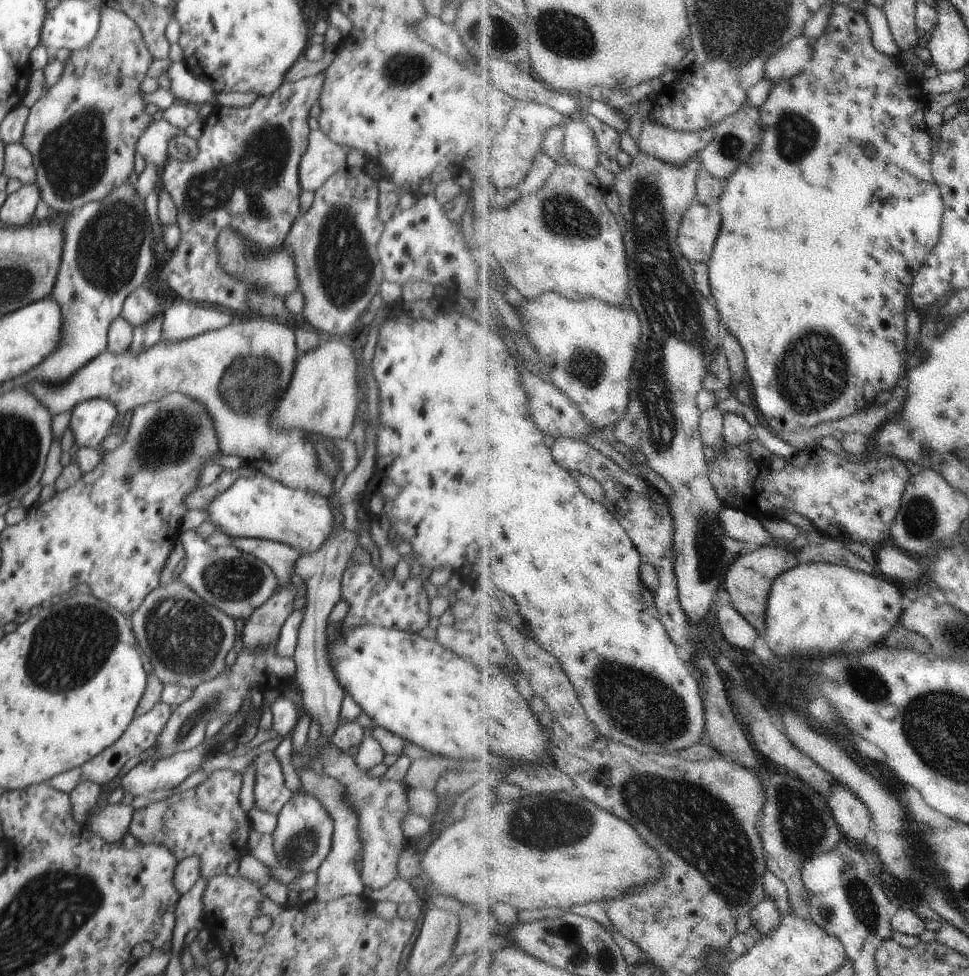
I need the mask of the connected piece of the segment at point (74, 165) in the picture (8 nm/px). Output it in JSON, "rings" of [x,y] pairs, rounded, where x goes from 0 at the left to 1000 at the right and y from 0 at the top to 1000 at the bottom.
{"rings":[[[102,3],[103,7],[103,27],[101,27],[101,35],[99,39],[95,41],[93,47],[85,49],[85,51],[76,51],[72,53],[72,59],[66,64],[66,72],[64,72],[64,78],[62,82],[52,88],[50,92],[45,93],[37,106],[30,111],[30,118],[27,127],[25,128],[25,134],[22,141],[22,147],[27,154],[33,159],[35,174],[37,174],[37,186],[39,193],[41,193],[42,204],[47,207],[47,209],[58,215],[58,217],[70,217],[74,218],[76,215],[85,213],[87,209],[91,207],[99,207],[99,205],[107,205],[116,195],[122,194],[122,191],[126,191],[128,186],[131,186],[132,181],[136,176],[138,176],[138,166],[140,166],[140,147],[149,134],[155,127],[159,125],[157,118],[150,114],[152,108],[151,102],[149,102],[149,94],[144,92],[146,85],[149,84],[153,78],[153,70],[158,64],[158,59],[151,47],[150,41],[147,39],[147,34],[144,33],[144,28],[142,25],[134,17],[132,17],[128,12],[122,11],[116,6],[110,6],[108,4]]]}

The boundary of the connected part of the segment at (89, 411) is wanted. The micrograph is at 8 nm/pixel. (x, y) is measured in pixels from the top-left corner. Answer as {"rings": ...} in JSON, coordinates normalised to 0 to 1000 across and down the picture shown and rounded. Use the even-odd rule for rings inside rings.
{"rings":[[[107,408],[84,412],[74,418],[70,440],[76,449],[74,463],[83,459],[101,459],[120,434],[122,418]]]}

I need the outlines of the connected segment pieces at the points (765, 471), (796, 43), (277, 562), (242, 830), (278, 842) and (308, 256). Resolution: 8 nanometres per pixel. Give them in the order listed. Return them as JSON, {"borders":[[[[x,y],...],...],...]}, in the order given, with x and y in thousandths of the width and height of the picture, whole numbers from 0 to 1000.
{"borders":[[[[747,451],[747,461],[733,474],[731,486],[741,508],[750,518],[761,518],[781,530],[800,529],[809,533],[809,525],[822,525],[834,531],[843,542],[857,551],[883,553],[891,558],[905,564],[914,554],[922,551],[922,541],[932,520],[933,509],[937,500],[937,494],[941,490],[941,484],[934,471],[912,467],[910,471],[902,473],[900,465],[896,471],[881,473],[875,469],[869,469],[867,465],[861,465],[852,461],[846,455],[834,458],[818,468],[807,484],[799,484],[794,472],[776,469],[774,454],[768,453],[764,457],[755,457],[751,451]]],[[[825,37],[811,46],[799,59],[795,59],[793,76],[788,82],[805,86],[826,78],[836,68],[840,57],[840,41],[834,37]]],[[[239,551],[239,559],[252,568],[261,568],[279,580],[285,588],[289,601],[303,595],[303,576],[310,571],[310,566],[291,557],[291,555],[277,552]]],[[[222,788],[215,797],[202,807],[191,811],[173,814],[168,820],[140,829],[136,833],[131,852],[134,852],[144,865],[167,865],[173,869],[184,883],[202,877],[206,881],[206,900],[216,903],[218,900],[233,894],[233,887],[247,881],[256,874],[256,857],[261,853],[257,834],[250,830],[246,814],[250,809],[250,793],[237,788]]],[[[319,811],[303,813],[301,818],[286,834],[285,850],[281,852],[283,874],[287,880],[294,879],[291,887],[303,889],[313,894],[326,893],[338,877],[344,858],[344,840],[335,826]]],[[[355,170],[325,195],[322,210],[317,217],[307,222],[293,245],[291,254],[303,266],[308,297],[314,304],[312,322],[330,342],[351,346],[354,342],[366,340],[372,322],[381,315],[391,298],[395,275],[389,250],[397,230],[390,223],[390,186],[378,171]]]]}

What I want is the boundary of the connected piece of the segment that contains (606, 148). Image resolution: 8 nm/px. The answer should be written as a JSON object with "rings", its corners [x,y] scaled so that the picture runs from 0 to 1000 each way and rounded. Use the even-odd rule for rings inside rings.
{"rings":[[[611,116],[604,117],[604,121],[615,135],[619,148],[619,158],[621,158],[619,160],[620,168],[636,180],[640,180],[645,175],[644,172],[642,174],[640,166],[638,166],[638,158],[643,154],[641,136]]]}

